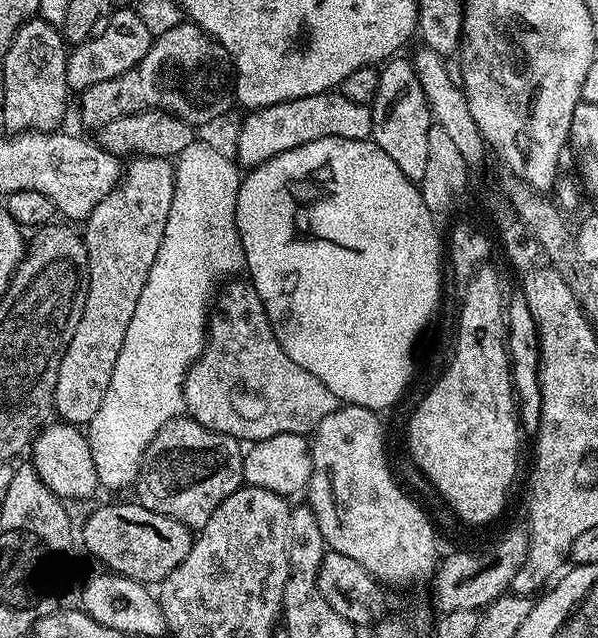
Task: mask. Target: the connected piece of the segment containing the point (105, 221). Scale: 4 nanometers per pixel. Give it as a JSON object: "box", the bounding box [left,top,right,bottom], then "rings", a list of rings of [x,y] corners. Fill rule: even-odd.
{"box":[52,155,176,425],"rings":[[[142,155],[133,158],[129,163],[132,164],[129,167],[127,164],[116,188],[106,197],[102,197],[98,205],[94,205],[94,209],[82,223],[88,254],[84,308],[74,329],[74,337],[70,337],[70,345],[66,345],[62,365],[58,365],[58,385],[54,389],[52,402],[55,414],[66,423],[87,425],[98,413],[102,397],[106,397],[110,373],[114,373],[114,361],[118,361],[122,337],[126,337],[126,325],[130,325],[130,317],[134,317],[134,305],[138,305],[142,285],[146,285],[146,273],[150,273],[150,265],[154,265],[154,257],[158,257],[158,245],[162,245],[162,233],[166,229],[170,201],[174,201],[176,169],[167,158]]]}

